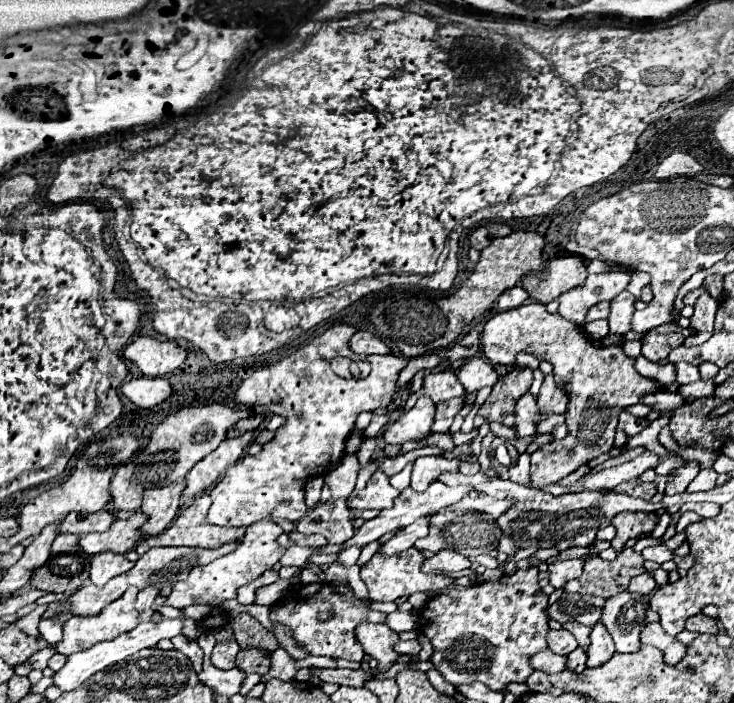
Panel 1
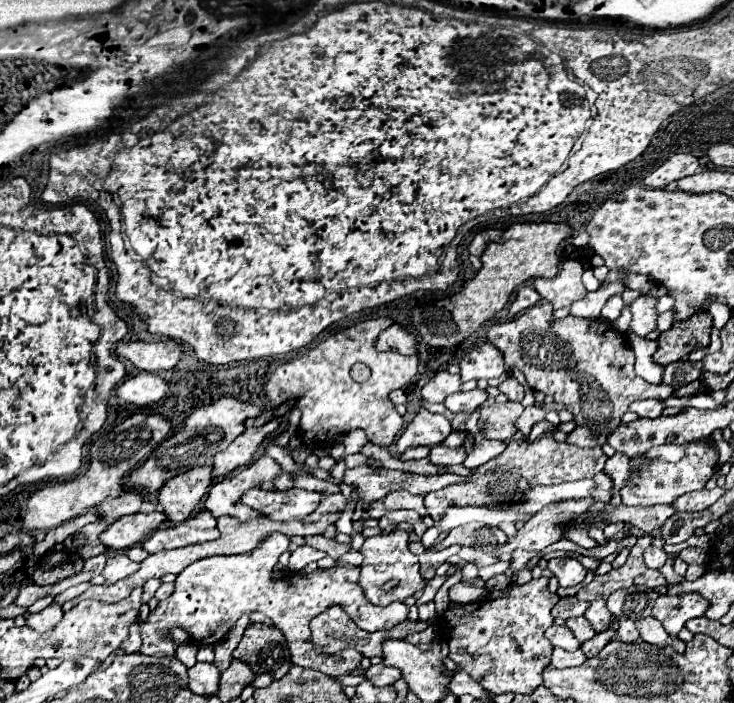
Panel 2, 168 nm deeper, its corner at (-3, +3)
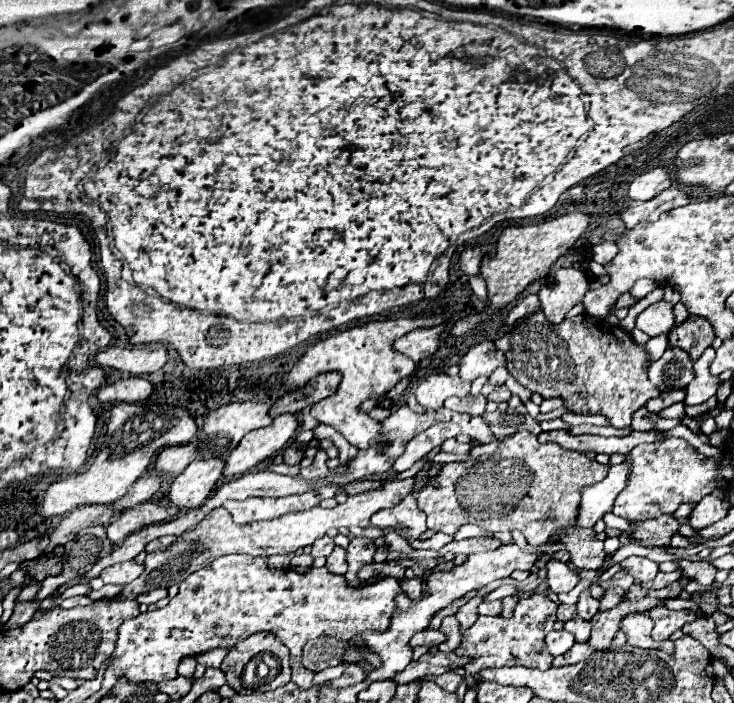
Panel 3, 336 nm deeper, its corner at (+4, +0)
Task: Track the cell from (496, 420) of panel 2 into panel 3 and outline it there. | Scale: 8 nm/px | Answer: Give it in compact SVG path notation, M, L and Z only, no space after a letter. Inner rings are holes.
M441 408L437 411L442 413L444 419L448 421L452 420L462 429L462 433L468 433L472 437L474 443L490 443L494 441L494 437L490 435L490 429L488 429L488 423L482 419L482 417L470 417L470 415L460 415L460 413L446 410ZM444 409L444 411L442 411Z

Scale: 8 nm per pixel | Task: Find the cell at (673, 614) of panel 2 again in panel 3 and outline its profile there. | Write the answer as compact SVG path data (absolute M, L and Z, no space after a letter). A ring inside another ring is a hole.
M654 607L652 611L648 611L648 615L654 621L652 637L656 641L668 639L674 631L682 629L686 623L692 623L696 619L696 613L692 611L670 611L666 607Z

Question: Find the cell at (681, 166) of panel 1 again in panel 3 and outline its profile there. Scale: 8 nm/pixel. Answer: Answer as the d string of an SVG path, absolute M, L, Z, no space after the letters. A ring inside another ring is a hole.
M656 167L656 169L648 171L648 173L638 175L630 183L628 197L634 199L634 201L650 201L652 197L656 197L658 193L662 193L670 185L672 185L672 175L666 169Z

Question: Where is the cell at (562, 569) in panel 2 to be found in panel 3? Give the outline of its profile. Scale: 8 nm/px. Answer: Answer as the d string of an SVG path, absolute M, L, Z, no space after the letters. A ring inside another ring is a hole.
M550 559L546 563L546 581L554 593L568 593L578 583L578 575L572 573L566 563Z

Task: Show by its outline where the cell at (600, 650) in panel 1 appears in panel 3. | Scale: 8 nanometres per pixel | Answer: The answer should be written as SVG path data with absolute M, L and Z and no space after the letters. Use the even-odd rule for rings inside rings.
M588 587L588 589L584 589L580 593L580 599L578 599L578 617L590 621L596 613L598 613L598 601L590 595L590 587Z

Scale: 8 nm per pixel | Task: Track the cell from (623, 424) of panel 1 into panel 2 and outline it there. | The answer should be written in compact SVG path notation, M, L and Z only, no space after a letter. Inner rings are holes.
M639 400L639 402L631 404L629 410L639 416L645 416L645 418L657 418L663 410L663 404L659 400Z

